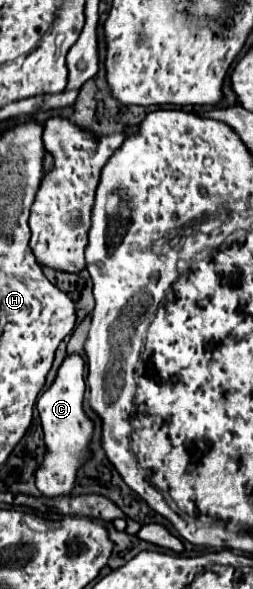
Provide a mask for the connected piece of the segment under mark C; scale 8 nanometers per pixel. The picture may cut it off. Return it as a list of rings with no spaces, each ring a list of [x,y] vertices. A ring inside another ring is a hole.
[[[79,355],[65,357],[63,365],[59,367],[55,383],[41,395],[37,401],[47,455],[43,467],[37,471],[37,487],[45,497],[69,495],[75,483],[77,469],[81,467],[83,459],[89,455],[89,441],[93,435],[93,423],[83,413],[83,395],[85,395],[85,381],[83,381],[85,363]]]

